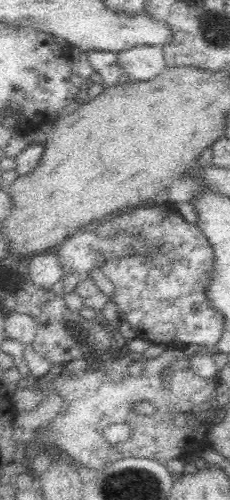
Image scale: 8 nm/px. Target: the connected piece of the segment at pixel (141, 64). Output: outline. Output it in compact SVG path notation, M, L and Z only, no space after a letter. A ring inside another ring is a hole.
M140 45L117 53L116 64L122 68L126 81L150 81L165 68L161 45Z

